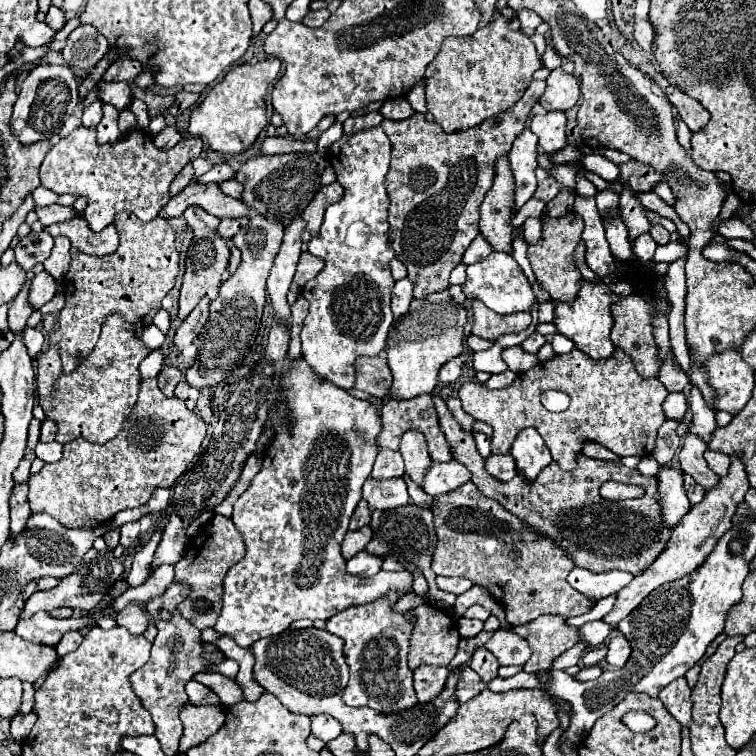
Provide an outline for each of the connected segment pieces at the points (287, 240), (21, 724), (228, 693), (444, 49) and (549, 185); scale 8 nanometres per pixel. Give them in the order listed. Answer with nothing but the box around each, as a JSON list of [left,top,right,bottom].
[[267,216,305,324],[11,712,37,742],[195,672,243,708],[427,18,541,132],[535,168,561,202]]

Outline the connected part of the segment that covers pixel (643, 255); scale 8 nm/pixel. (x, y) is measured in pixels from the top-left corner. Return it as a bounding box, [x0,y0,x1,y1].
[635,234,657,264]

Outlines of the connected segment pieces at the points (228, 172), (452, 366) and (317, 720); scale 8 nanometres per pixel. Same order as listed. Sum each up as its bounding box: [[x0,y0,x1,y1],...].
[[197,162,236,184],[439,358,463,386],[311,714,343,742]]

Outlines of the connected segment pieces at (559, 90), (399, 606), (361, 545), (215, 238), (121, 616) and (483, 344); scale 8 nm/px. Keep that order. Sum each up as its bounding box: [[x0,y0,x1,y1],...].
[[541,68,579,110],[393,592,425,612],[341,526,373,560],[179,206,231,320],[117,604,149,634],[467,334,493,352]]

